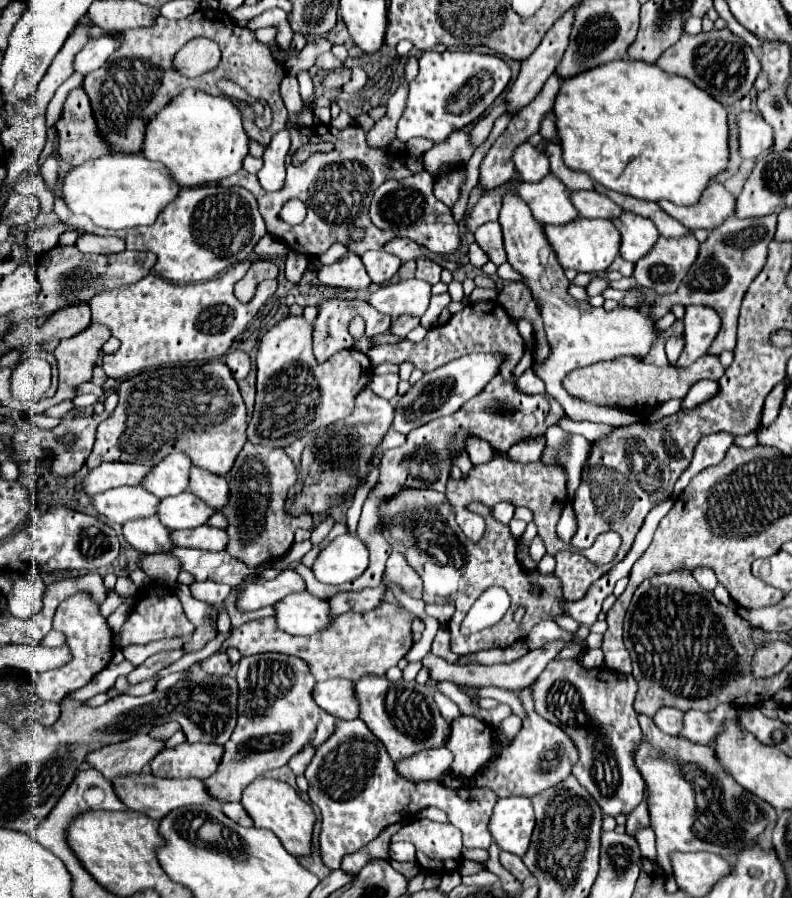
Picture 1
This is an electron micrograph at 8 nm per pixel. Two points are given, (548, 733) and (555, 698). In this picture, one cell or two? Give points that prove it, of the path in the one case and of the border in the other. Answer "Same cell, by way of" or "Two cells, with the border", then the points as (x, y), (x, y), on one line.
Two cells, with the border (529, 687), (534, 711), (539, 716), (542, 716), (542, 719), (559, 725), (572, 737), (573, 742), (575, 742), (579, 749), (580, 758)

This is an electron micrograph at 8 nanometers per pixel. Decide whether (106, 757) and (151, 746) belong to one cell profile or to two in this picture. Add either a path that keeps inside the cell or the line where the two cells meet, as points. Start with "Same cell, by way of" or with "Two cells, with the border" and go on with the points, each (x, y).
Same cell, by way of (128, 746)

